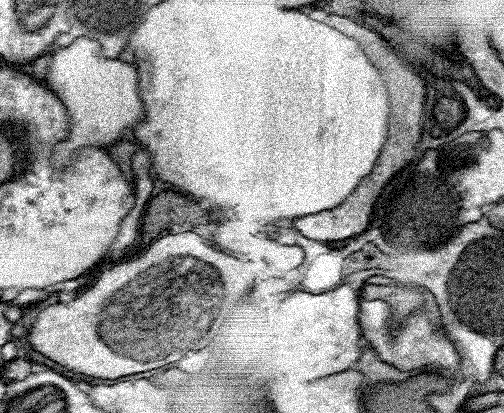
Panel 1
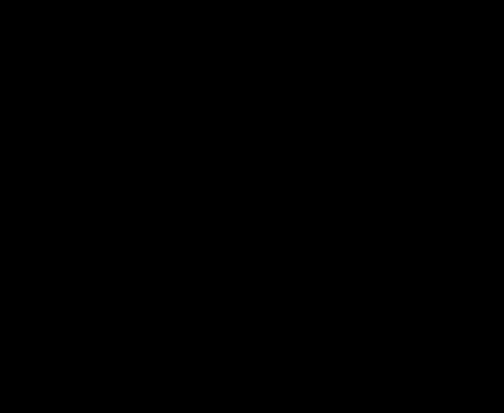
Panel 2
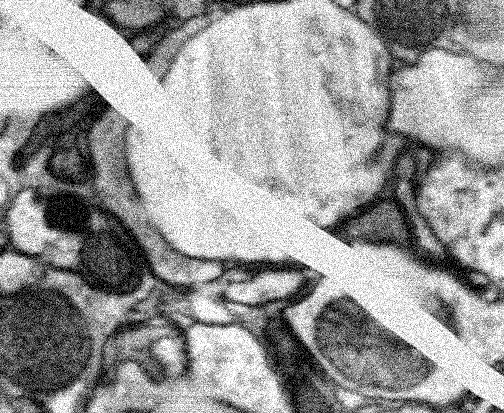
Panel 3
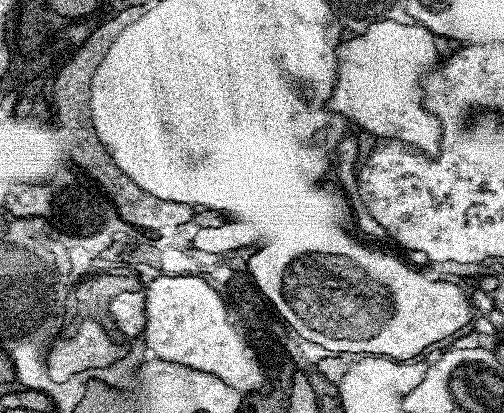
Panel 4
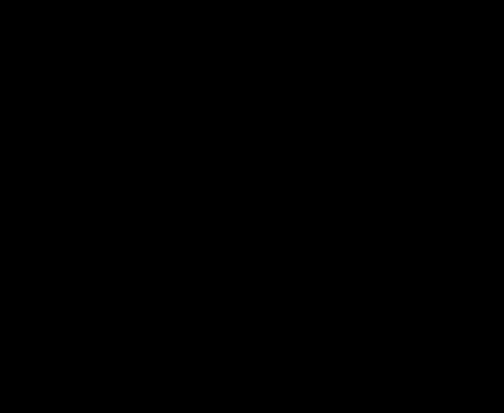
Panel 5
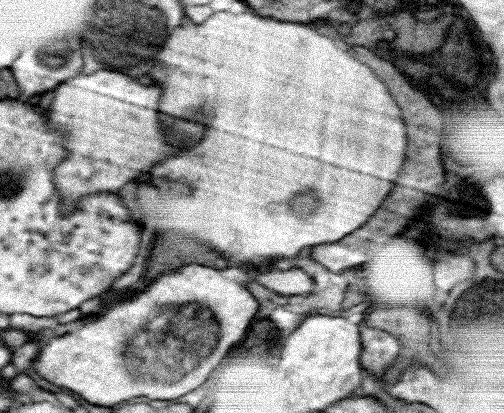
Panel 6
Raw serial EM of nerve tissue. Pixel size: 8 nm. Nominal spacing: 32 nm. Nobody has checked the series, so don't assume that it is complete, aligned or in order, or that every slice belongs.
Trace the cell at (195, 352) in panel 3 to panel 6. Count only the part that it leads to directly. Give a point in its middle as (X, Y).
(319, 365)

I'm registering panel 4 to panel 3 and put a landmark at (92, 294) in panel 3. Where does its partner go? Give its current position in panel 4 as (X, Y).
(57, 244)

